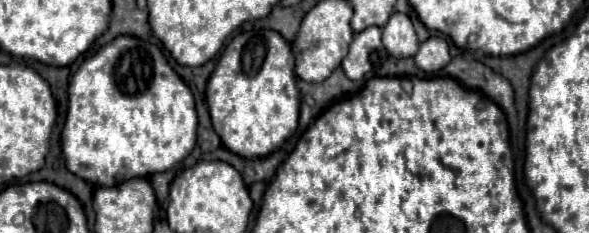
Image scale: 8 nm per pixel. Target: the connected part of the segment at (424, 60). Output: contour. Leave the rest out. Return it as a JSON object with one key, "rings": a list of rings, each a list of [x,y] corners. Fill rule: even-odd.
{"rings":[[[429,38],[419,46],[419,52],[415,54],[415,64],[419,70],[433,74],[443,70],[451,62],[449,46],[443,38]]]}

